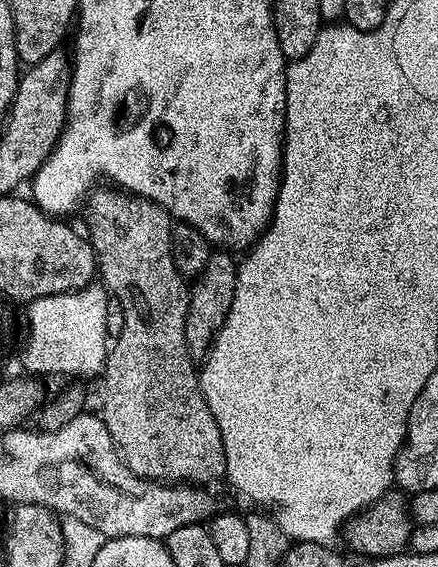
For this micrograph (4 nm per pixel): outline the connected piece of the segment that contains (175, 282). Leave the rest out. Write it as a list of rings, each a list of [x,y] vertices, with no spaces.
[[[116,187],[110,190],[110,193],[90,192],[87,198],[90,204],[87,236],[97,256],[97,272],[110,294],[123,303],[123,331],[112,342],[105,358],[105,391],[99,416],[105,422],[122,461],[135,475],[162,483],[212,486],[212,481],[225,477],[223,437],[215,415],[211,415],[211,407],[207,407],[195,358],[187,351],[185,320],[189,289],[171,255],[174,222],[169,213],[154,201]]]

